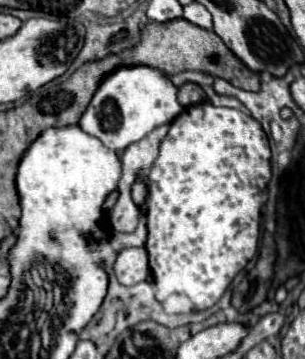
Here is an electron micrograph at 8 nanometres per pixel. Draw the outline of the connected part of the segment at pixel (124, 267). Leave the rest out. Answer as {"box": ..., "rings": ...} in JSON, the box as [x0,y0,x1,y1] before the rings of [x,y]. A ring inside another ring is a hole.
{"box":[114,247,148,285],"rings":[[[144,247],[122,249],[114,261],[114,273],[122,285],[136,285],[148,275],[148,255]]]}

